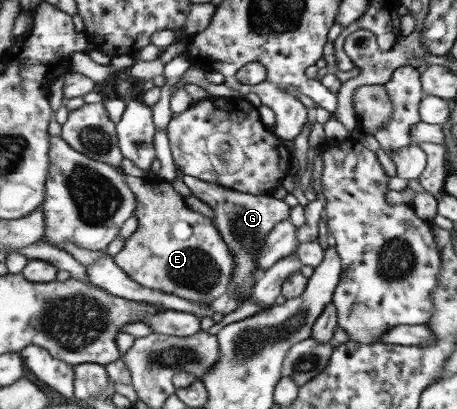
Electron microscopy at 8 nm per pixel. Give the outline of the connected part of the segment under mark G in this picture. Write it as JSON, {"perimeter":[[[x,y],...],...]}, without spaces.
{"perimeter":[[[182,175],[182,177],[188,188],[194,191],[194,196],[204,200],[214,209],[214,224],[218,226],[223,239],[235,254],[237,261],[233,272],[235,283],[233,290],[243,293],[243,301],[253,299],[251,298],[253,286],[259,280],[255,260],[259,257],[258,253],[262,253],[264,250],[268,235],[271,234],[272,230],[275,230],[275,226],[290,219],[291,207],[284,200],[274,197],[273,194],[252,195],[227,186],[200,180],[200,177],[188,175]]]}

